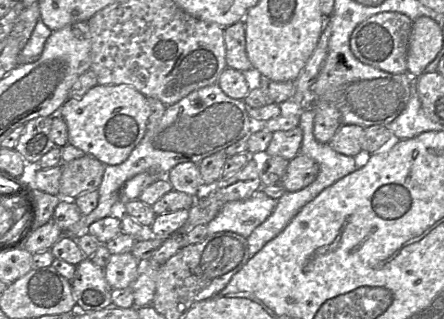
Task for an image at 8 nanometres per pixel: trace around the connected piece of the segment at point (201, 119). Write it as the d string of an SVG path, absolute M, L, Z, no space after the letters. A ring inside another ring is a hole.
M217 83L194 90L177 103L167 106L157 124L148 125L143 139L124 162L105 166L98 188L97 207L90 214L81 215L80 220L70 226L64 234L77 238L87 233L87 228L93 222L119 211L121 189L134 176L141 173L166 176L180 163L199 164L204 158L223 151L245 135L250 135L255 127L245 102L226 95Z

